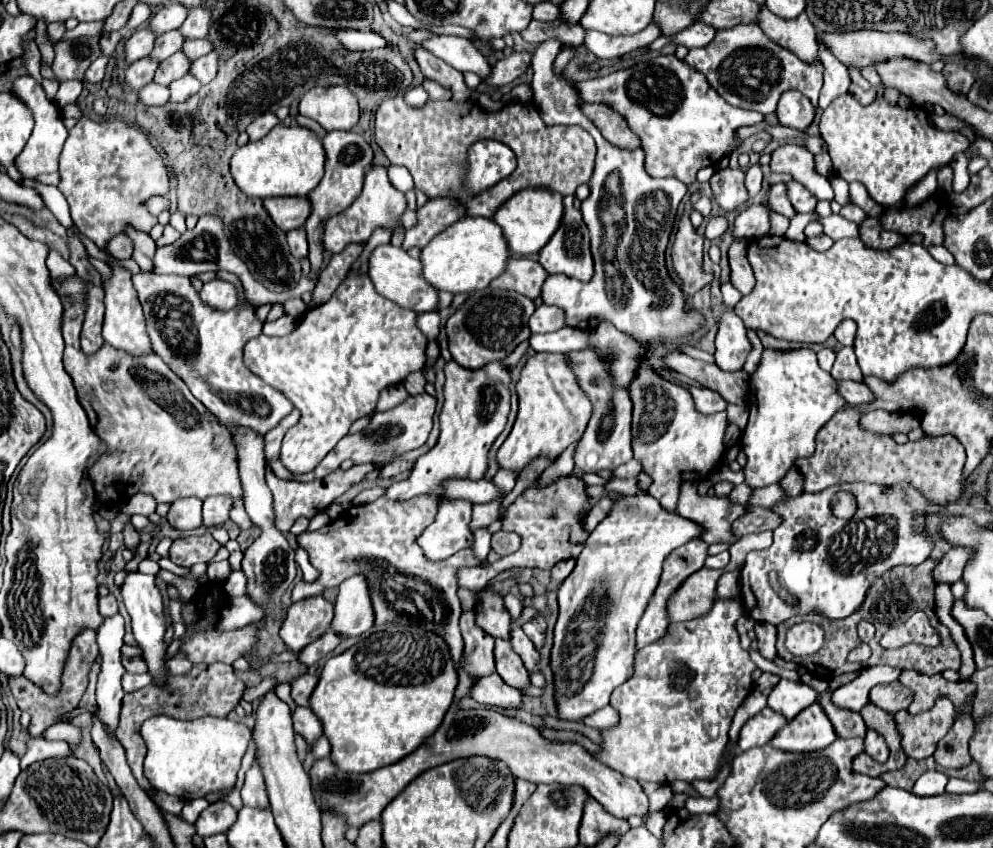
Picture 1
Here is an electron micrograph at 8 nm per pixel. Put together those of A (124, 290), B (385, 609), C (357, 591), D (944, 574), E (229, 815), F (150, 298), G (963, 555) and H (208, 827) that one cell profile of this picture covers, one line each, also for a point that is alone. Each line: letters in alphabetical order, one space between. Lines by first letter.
A
B
C
D G
E H
F

